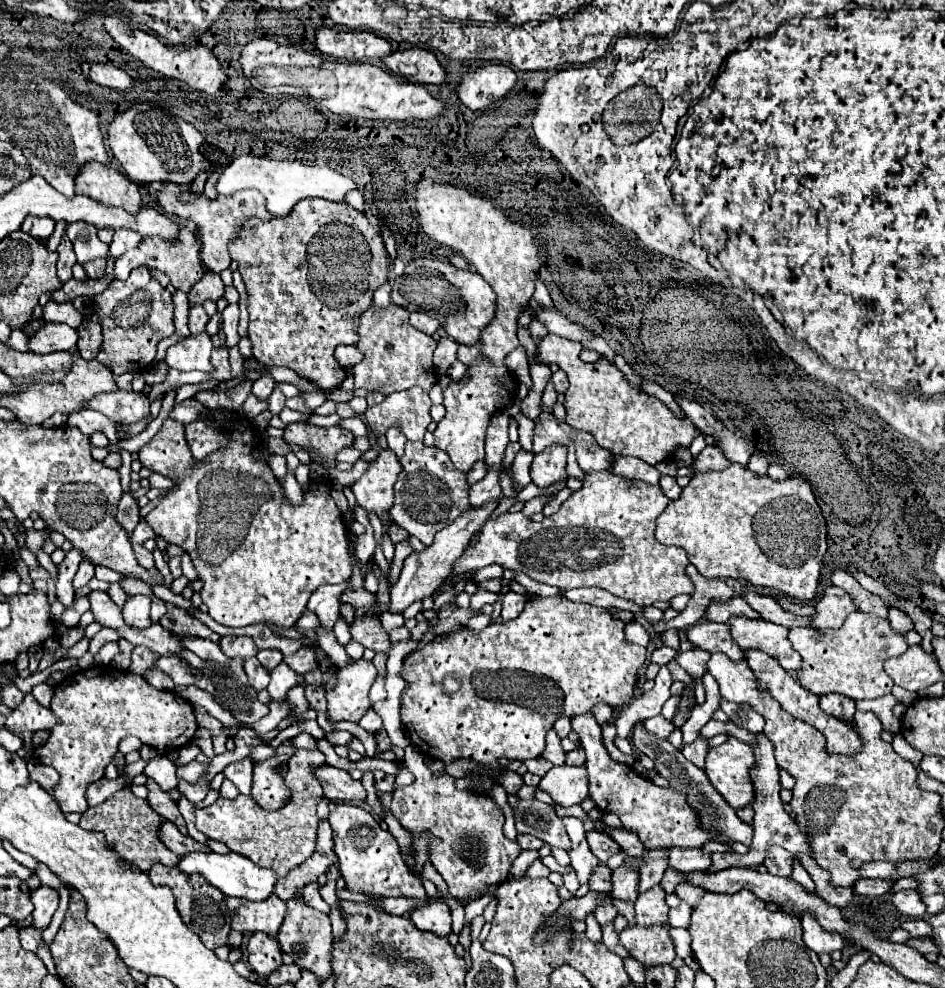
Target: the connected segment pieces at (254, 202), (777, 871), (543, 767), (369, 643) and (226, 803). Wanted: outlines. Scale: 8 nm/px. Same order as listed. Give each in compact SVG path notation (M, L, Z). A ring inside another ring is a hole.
M165 183L159 189L155 201L163 209L165 215L175 215L179 219L187 219L187 221L193 221L195 223L195 227L199 231L199 239L203 243L201 259L203 259L205 267L209 271L213 271L213 273L221 273L223 269L229 267L231 257L227 253L227 245L237 237L237 233L239 233L245 217L271 219L271 213L265 207L263 195L257 189L239 191L239 193L233 193L231 197L217 195L215 199L207 199L203 193L193 193L191 189L179 189L179 185Z
M775 847L775 849L769 849L763 864L769 873L780 877L789 877L792 874L793 859L795 859L794 855L787 853L787 849Z
M537 757L537 759L529 759L529 761L523 761L525 763L525 767L527 767L527 771L529 773L535 773L535 775L539 775L539 777L543 777L553 765L549 763L549 761L545 761L543 757Z
M377 615L357 617L351 625L351 637L355 641L359 641L361 645L365 645L367 649L373 649L375 653L379 653L379 651L389 653L389 649L391 649L389 633L383 629Z
M299 749L293 755L289 771L285 775L285 783L293 793L291 801L285 807L279 811L265 811L249 795L237 795L235 799L219 797L213 805L195 811L197 829L207 837L225 843L233 853L251 859L255 865L263 865L267 869L273 869L279 877L285 877L293 867L301 865L315 851L319 823L317 803L323 797L323 789L317 785L313 771L323 763L325 757L321 751Z

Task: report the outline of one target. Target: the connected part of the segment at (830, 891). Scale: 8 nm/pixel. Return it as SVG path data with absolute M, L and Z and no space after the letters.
M797 853L797 861L805 867L805 871L811 875L811 879L815 881L815 887L817 887L817 895L821 899L825 899L829 905L833 907L845 907L849 901L851 901L851 895L853 895L853 889L851 887L835 887L831 885L831 879L829 879L829 873L823 871L813 857L805 855L805 853Z

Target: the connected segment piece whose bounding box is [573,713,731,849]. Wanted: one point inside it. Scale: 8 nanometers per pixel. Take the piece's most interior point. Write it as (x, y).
(662, 817)

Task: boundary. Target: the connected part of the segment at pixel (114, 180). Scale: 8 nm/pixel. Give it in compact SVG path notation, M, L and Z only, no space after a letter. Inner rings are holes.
M111 163L83 165L83 171L79 171L79 177L75 179L75 193L93 197L101 203L123 207L129 213L137 213L141 209L137 183L111 167Z

